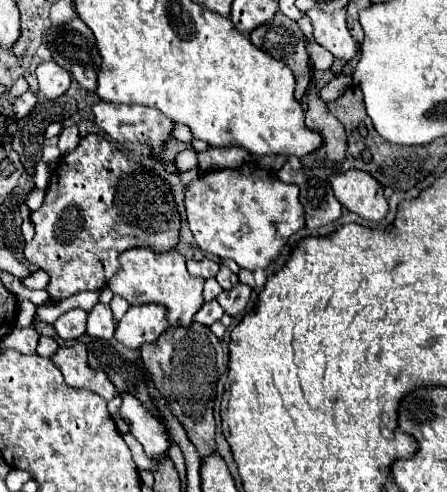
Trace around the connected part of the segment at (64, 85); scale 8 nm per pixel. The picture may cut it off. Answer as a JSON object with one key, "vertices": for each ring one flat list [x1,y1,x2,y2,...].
{"vertices":[[55,61,41,63,37,67,37,79,39,79,39,91,47,99,61,97,71,85,71,73,67,73,67,69,59,67]]}

